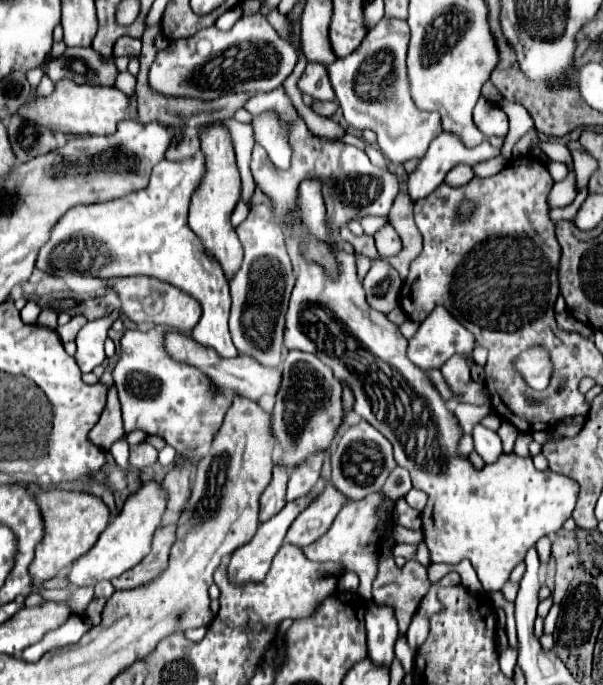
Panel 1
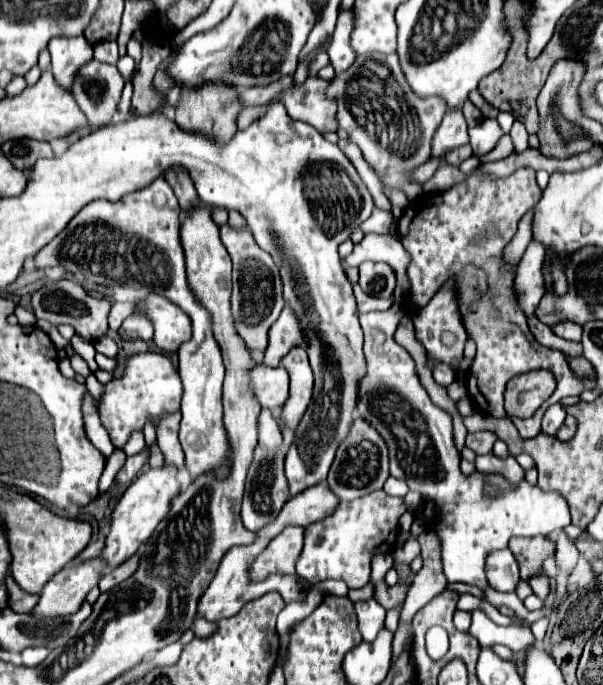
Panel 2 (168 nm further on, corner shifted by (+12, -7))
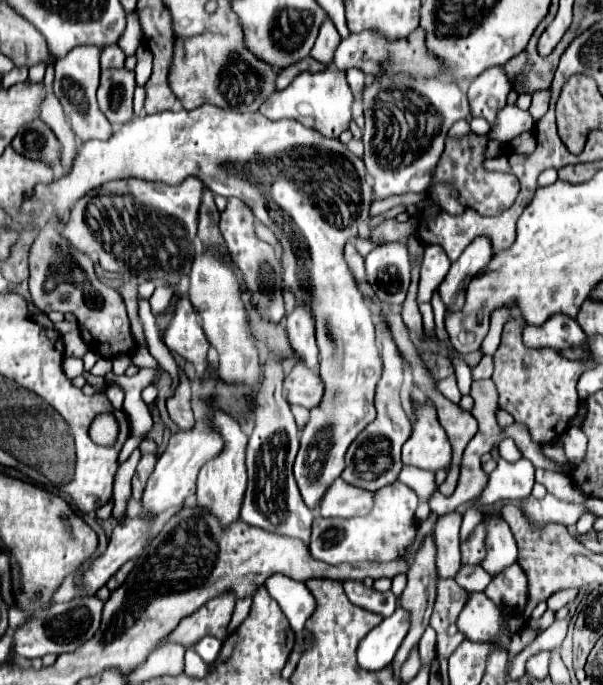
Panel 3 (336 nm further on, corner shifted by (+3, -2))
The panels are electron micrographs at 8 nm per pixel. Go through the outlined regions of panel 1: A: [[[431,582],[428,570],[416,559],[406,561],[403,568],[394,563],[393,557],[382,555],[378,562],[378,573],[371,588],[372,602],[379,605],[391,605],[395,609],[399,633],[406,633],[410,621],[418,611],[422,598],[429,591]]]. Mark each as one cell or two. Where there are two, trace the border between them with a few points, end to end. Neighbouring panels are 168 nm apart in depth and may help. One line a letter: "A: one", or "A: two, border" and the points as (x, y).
A: one

